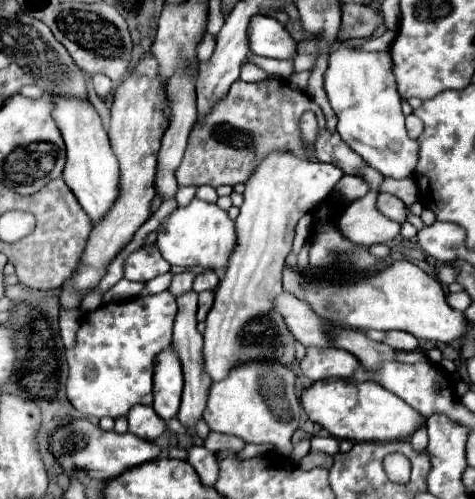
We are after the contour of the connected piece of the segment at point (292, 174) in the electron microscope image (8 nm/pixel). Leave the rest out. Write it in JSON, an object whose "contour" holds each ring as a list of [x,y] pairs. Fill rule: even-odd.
{"contour":[[[273,153],[261,161],[255,173],[245,183],[245,203],[235,221],[237,243],[231,251],[227,271],[215,289],[215,303],[205,319],[205,345],[203,345],[203,371],[211,377],[213,383],[225,379],[237,365],[253,361],[273,361],[291,365],[295,361],[295,337],[287,331],[283,315],[273,307],[273,297],[281,295],[281,269],[285,267],[285,257],[293,245],[293,233],[297,221],[309,213],[317,203],[323,203],[333,191],[337,181],[343,177],[343,171],[331,163],[303,161],[291,153]]]}

